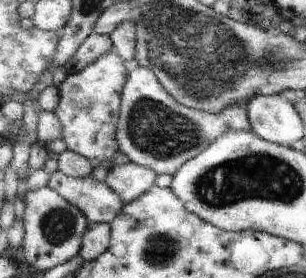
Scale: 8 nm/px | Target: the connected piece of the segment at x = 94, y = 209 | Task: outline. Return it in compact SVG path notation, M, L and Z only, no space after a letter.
M57 170L50 175L47 185L81 209L93 224L114 223L127 205L105 181L99 182L92 176L72 178Z

